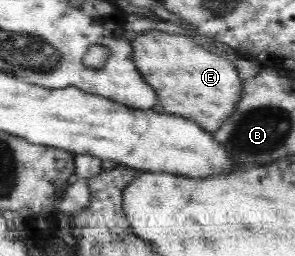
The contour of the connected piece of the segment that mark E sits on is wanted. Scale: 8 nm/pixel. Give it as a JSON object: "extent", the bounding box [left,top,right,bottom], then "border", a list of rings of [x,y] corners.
{"extent":[129,30,245,134],"border":[[[150,30],[129,41],[134,51],[134,63],[142,79],[157,95],[158,106],[168,114],[198,122],[212,134],[235,112],[242,99],[245,80],[241,80],[233,63],[195,44],[192,37]]]}

